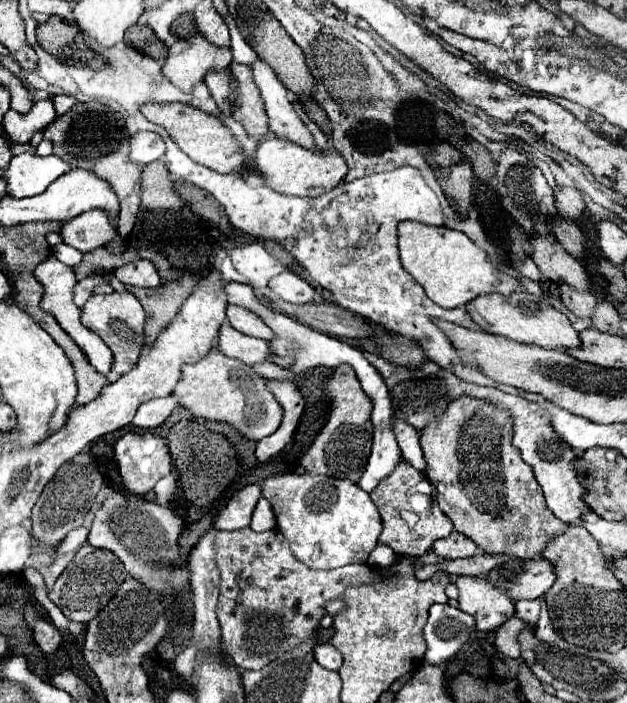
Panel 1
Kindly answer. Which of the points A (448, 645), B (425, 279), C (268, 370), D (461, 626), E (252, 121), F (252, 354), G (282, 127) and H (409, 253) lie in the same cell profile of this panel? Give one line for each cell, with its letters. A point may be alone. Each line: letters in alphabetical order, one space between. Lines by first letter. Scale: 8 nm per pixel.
A D
B H
C
E
F
G

